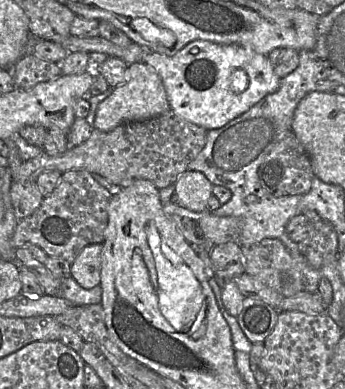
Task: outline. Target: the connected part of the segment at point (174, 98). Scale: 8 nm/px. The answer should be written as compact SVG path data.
M194 40L172 56L147 51L143 62L161 78L171 110L207 131L221 128L275 91L280 78L267 55L241 45Z

